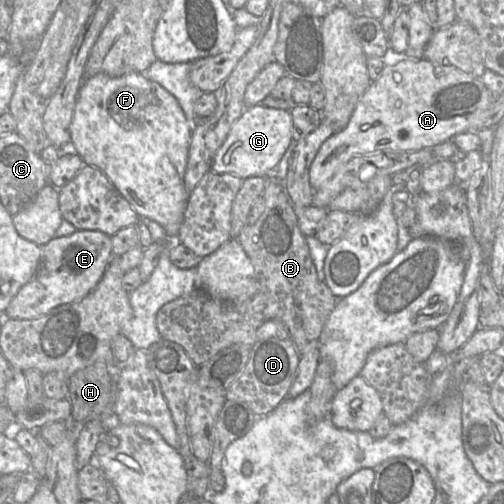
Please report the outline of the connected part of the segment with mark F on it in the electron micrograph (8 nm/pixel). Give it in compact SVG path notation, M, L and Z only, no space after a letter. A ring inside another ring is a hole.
M130 72L120 77L97 74L85 79L81 85L76 99L72 122L70 124L70 134L71 142L84 164L93 166L102 171L119 193L130 203L140 219L149 218L156 221L164 228L168 238L176 242L179 229L184 219L184 212L189 196L184 186L184 175L187 167L192 135L192 125L187 121L185 113L177 99L160 84L148 80L140 72Z

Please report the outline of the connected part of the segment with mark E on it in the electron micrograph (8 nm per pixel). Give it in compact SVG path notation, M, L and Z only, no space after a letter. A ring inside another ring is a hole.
M76 230L68 236L54 237L42 247L34 276L12 298L5 316L12 319L34 319L59 305L83 298L97 286L112 257L111 236L101 231Z

